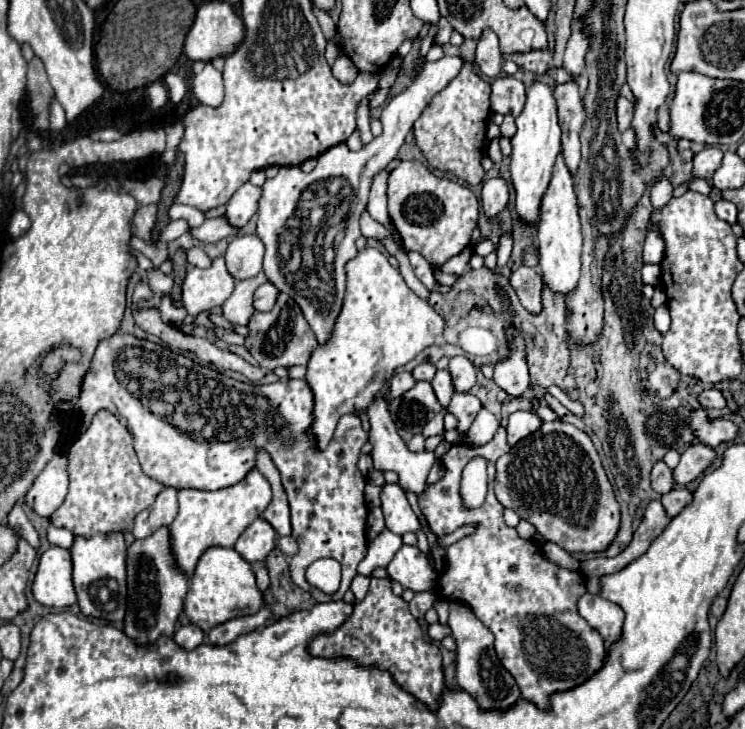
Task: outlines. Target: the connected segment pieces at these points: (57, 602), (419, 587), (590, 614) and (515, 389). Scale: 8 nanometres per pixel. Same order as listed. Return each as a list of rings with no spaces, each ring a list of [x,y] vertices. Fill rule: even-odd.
[[[51,545],[39,559],[33,597],[47,607],[69,607],[77,601],[71,581],[71,553]]]
[[[403,545],[395,553],[391,563],[387,565],[387,573],[389,579],[401,583],[405,589],[413,589],[415,593],[429,591],[437,579],[427,557],[411,545]]]
[[[587,591],[579,599],[579,615],[593,629],[597,629],[607,643],[613,643],[613,641],[619,639],[623,619],[625,619],[625,613],[623,613],[623,609],[619,605],[615,605],[615,603]]]
[[[511,327],[513,341],[511,341],[511,357],[507,361],[499,361],[495,365],[493,381],[511,397],[521,397],[529,389],[529,373],[525,363],[525,345],[519,333]]]

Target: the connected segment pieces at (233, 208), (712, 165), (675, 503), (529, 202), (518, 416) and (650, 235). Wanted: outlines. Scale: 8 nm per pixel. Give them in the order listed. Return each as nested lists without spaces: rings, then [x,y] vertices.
[[[251,183],[241,185],[237,189],[237,193],[227,203],[225,217],[229,219],[229,223],[235,227],[243,227],[259,209],[259,195],[261,193],[263,193],[263,189],[257,185],[251,185]]]
[[[707,147],[693,157],[693,175],[701,179],[711,179],[711,175],[719,169],[723,159],[723,151],[717,147]]]
[[[677,487],[677,489],[669,491],[667,495],[663,495],[661,503],[663,503],[667,515],[675,517],[675,515],[679,515],[683,511],[683,507],[687,507],[687,503],[691,503],[691,499],[693,499],[691,491],[687,491],[685,487]]]
[[[535,81],[527,89],[527,103],[521,115],[515,119],[517,133],[511,139],[513,153],[511,153],[511,181],[517,191],[517,213],[527,221],[533,223],[539,215],[541,197],[551,181],[551,169],[555,157],[561,153],[561,127],[557,119],[557,103],[553,97],[553,89],[543,81]]]
[[[517,411],[517,413],[513,413],[509,417],[509,423],[507,423],[507,441],[509,441],[509,445],[515,445],[517,441],[521,441],[527,435],[535,433],[541,425],[543,425],[543,421],[539,419],[539,415],[535,411]]]
[[[651,223],[647,231],[647,239],[645,239],[645,249],[643,249],[645,263],[661,263],[663,251],[665,251],[665,243],[663,243],[659,223]]]

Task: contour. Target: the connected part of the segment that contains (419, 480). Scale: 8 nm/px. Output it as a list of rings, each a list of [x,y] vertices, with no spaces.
[[[379,393],[375,397],[375,403],[371,403],[371,407],[367,407],[367,417],[369,417],[369,441],[373,443],[373,467],[379,469],[379,471],[395,471],[399,475],[399,485],[403,489],[409,489],[413,491],[415,495],[423,493],[427,483],[427,475],[429,475],[429,469],[435,465],[437,457],[435,457],[435,451],[421,451],[421,453],[413,453],[405,447],[403,439],[399,437],[397,433],[397,427],[389,415],[389,401],[383,397],[383,393]]]

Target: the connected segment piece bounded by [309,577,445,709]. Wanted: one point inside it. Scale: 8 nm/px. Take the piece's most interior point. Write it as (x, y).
(381, 631)

